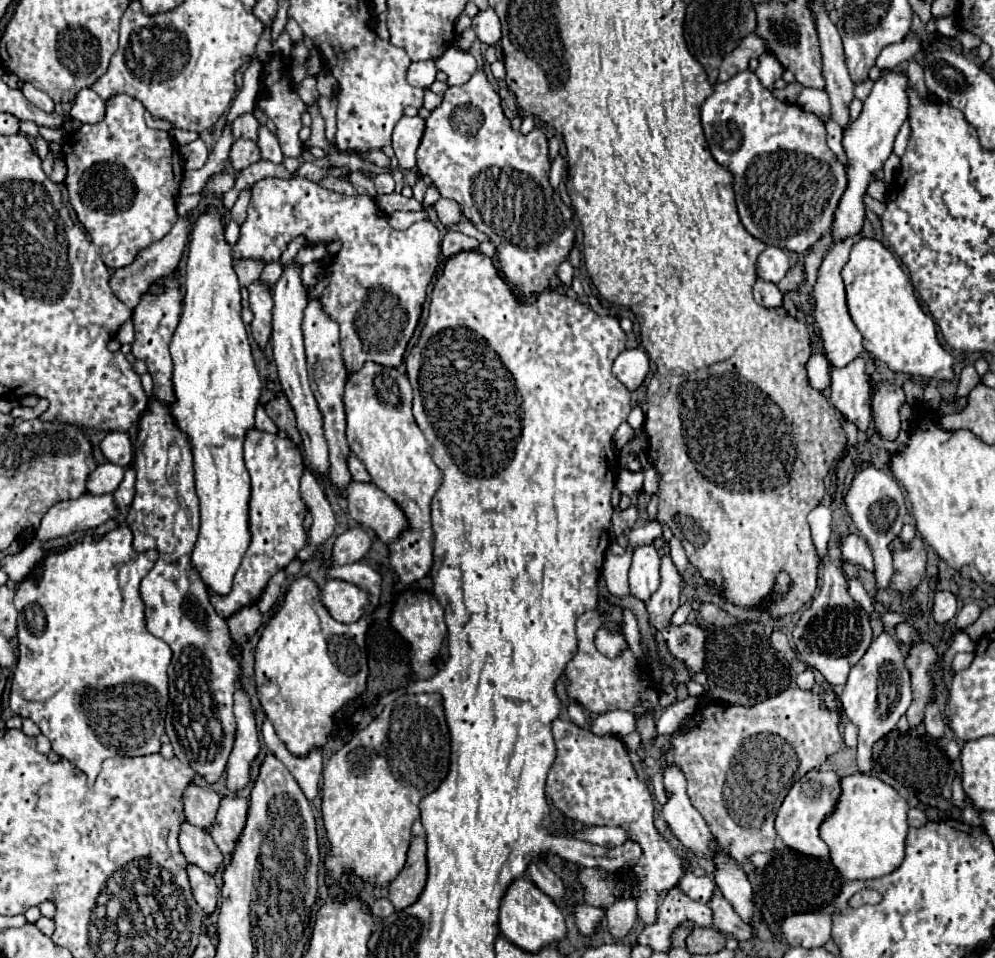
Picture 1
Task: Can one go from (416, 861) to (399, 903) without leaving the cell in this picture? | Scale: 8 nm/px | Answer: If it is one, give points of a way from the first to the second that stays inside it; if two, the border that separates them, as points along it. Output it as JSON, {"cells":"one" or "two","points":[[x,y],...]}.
{"cells":"one","points":[[416,886]]}

